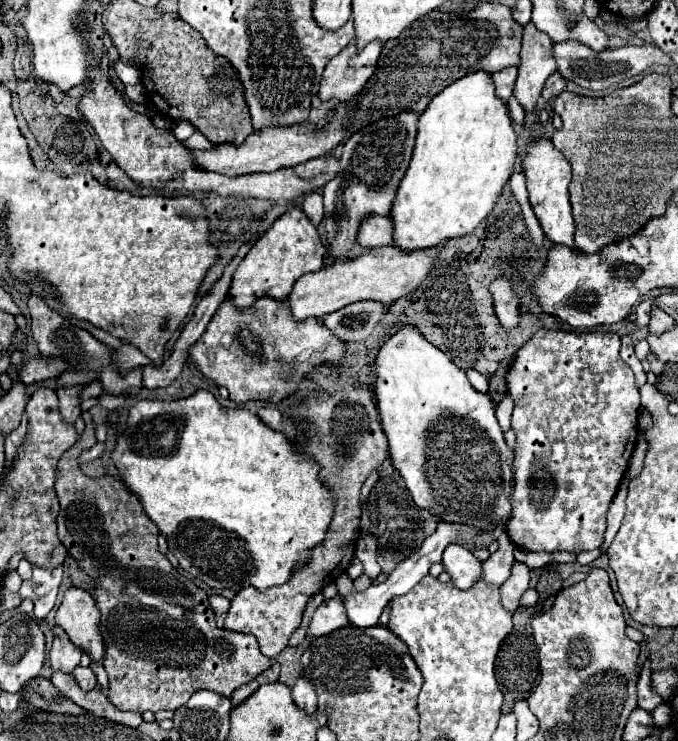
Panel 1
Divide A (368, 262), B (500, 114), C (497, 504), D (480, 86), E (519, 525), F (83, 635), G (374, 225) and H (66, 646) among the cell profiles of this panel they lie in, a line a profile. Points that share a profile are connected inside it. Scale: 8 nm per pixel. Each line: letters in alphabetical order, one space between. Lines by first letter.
A
B D
C
E
F
G
H

